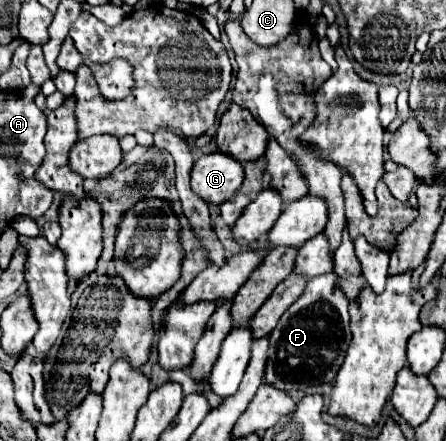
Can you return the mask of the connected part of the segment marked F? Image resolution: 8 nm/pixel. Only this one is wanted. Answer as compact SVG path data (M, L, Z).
M336 273L310 279L300 299L296 299L280 317L276 329L270 333L264 383L290 393L292 389L304 391L310 385L334 381L350 345L348 301L336 287L336 279Z

